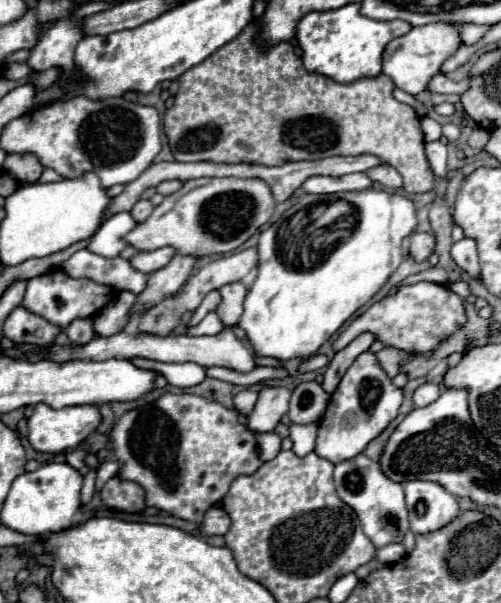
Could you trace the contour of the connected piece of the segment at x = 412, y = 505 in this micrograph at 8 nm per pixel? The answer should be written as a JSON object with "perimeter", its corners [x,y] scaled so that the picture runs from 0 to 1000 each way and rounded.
{"perimeter":[[[814,798],[806,804],[810,837],[818,847],[818,877],[826,884],[854,884],[878,877],[918,851],[914,831],[882,804],[858,798]]]}

